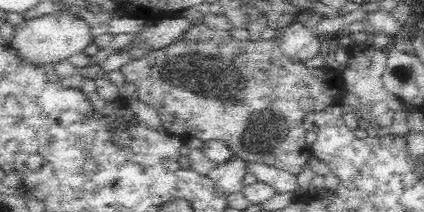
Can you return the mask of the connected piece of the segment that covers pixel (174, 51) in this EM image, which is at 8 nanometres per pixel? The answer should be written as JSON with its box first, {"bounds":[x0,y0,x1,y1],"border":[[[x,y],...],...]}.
{"bounds":[120,21,344,176],"border":[[[194,21],[184,34],[168,46],[151,50],[142,58],[133,59],[120,68],[127,83],[136,86],[138,100],[154,109],[162,126],[183,142],[198,138],[203,143],[223,140],[233,152],[253,164],[266,163],[298,176],[312,152],[306,145],[305,117],[328,106],[340,104],[344,90],[342,71],[329,66],[307,68],[304,62],[282,55],[280,41],[236,40],[224,30],[212,30],[206,24]]]}

